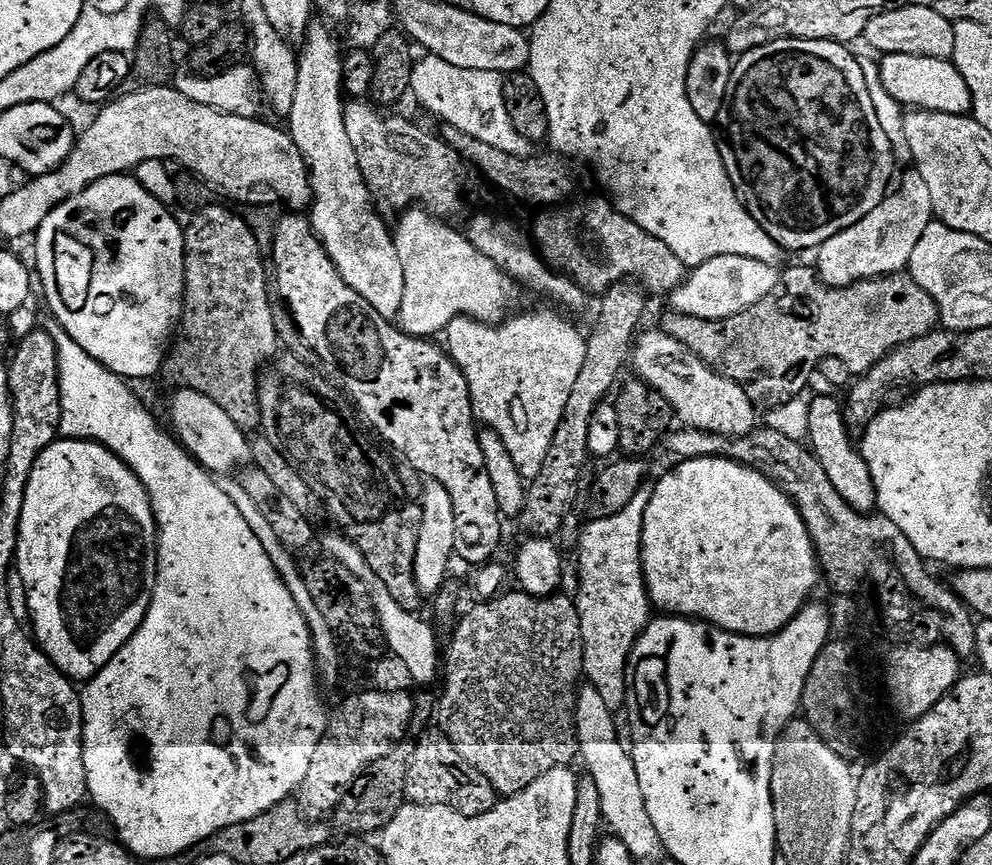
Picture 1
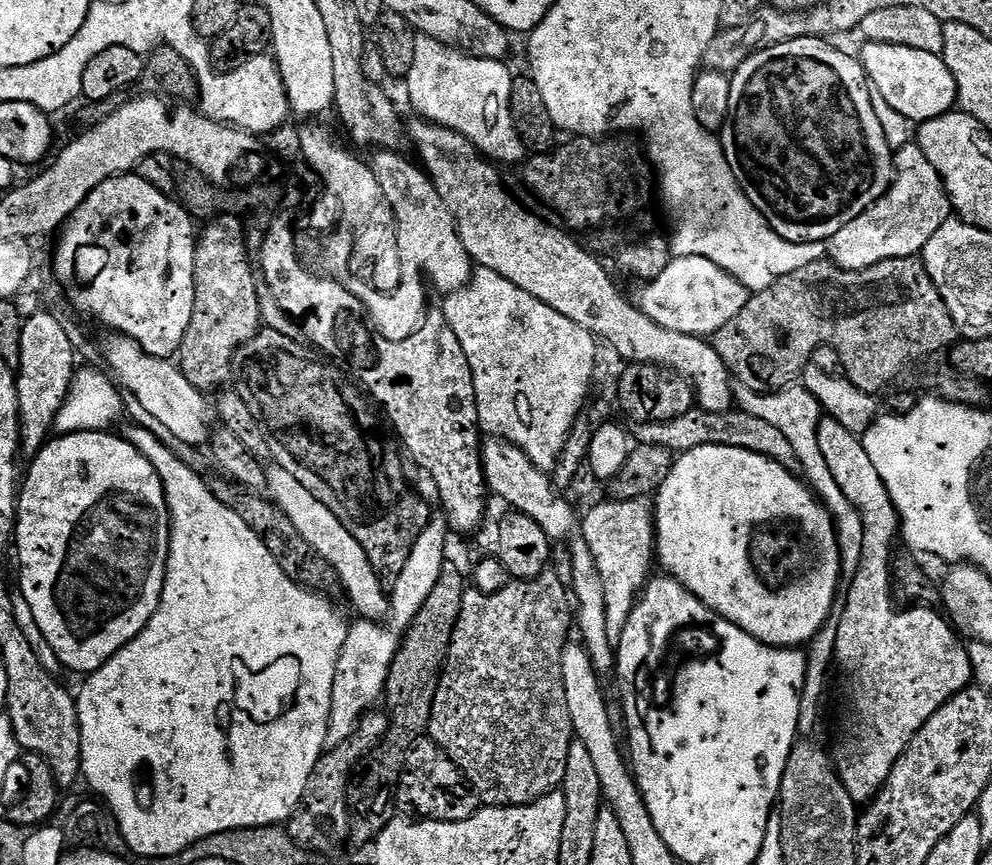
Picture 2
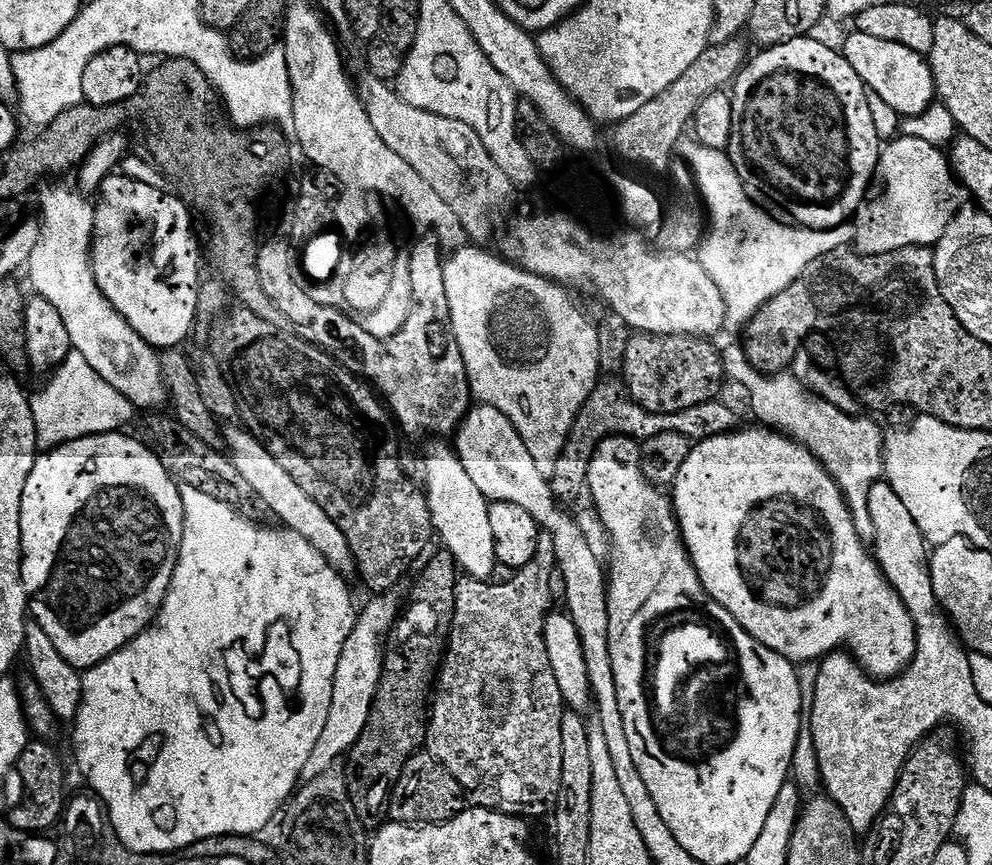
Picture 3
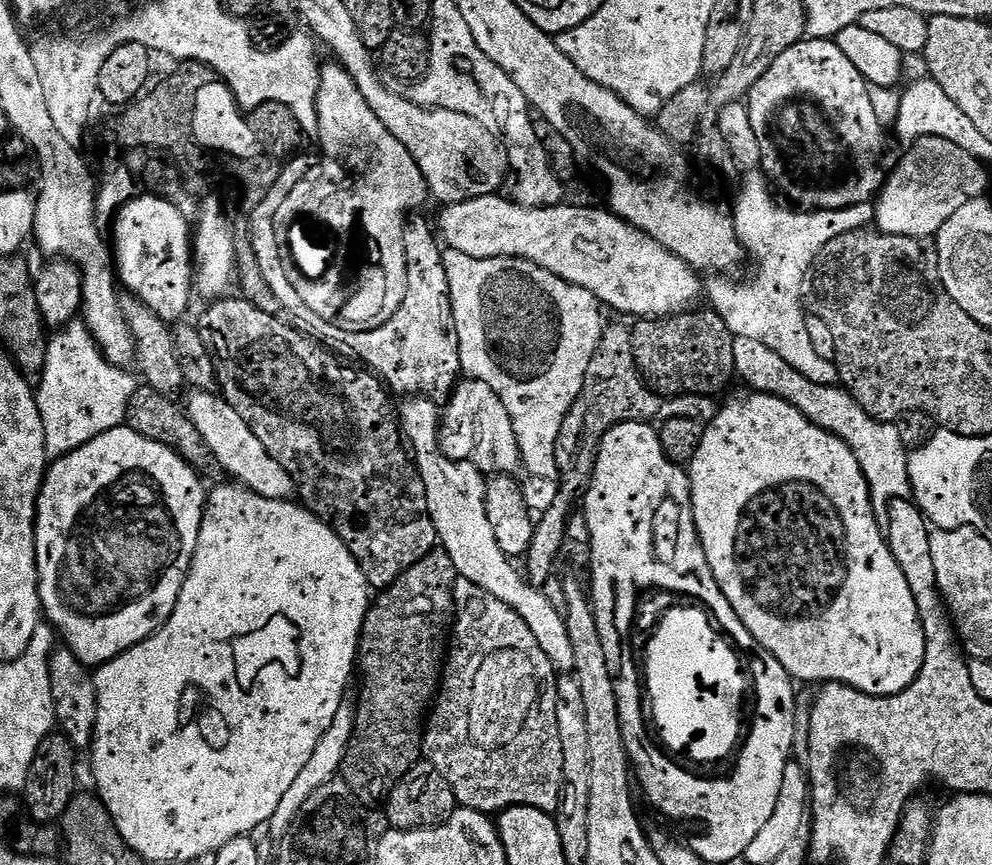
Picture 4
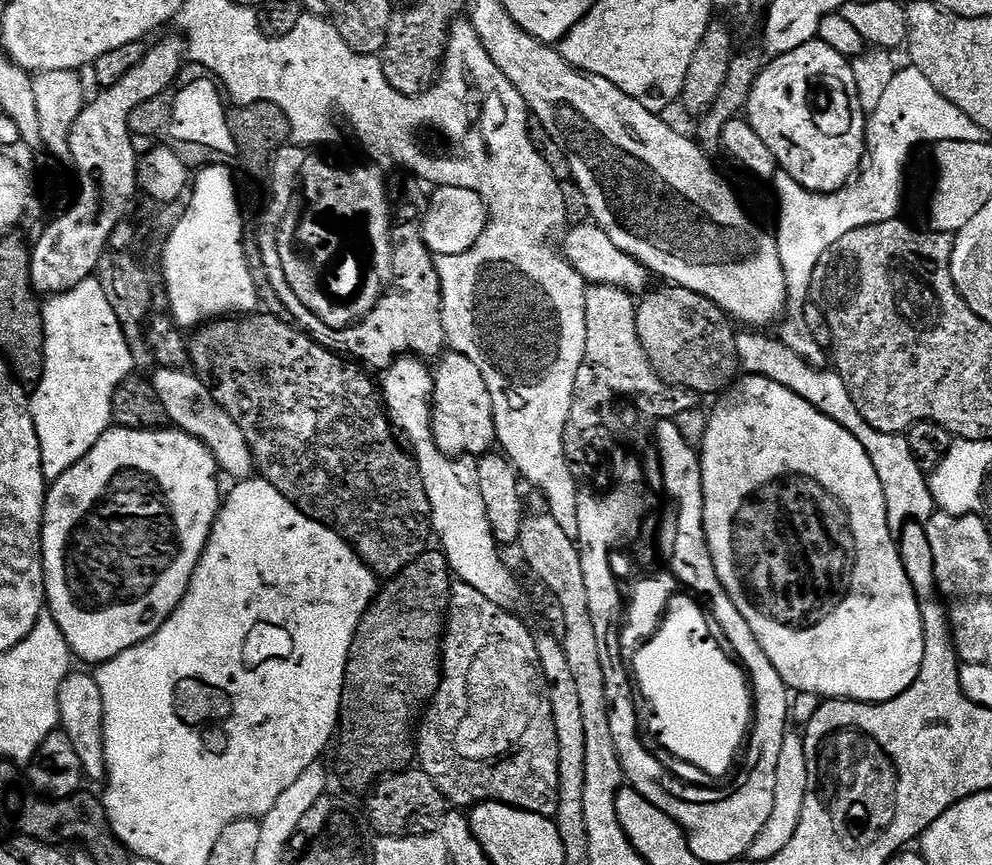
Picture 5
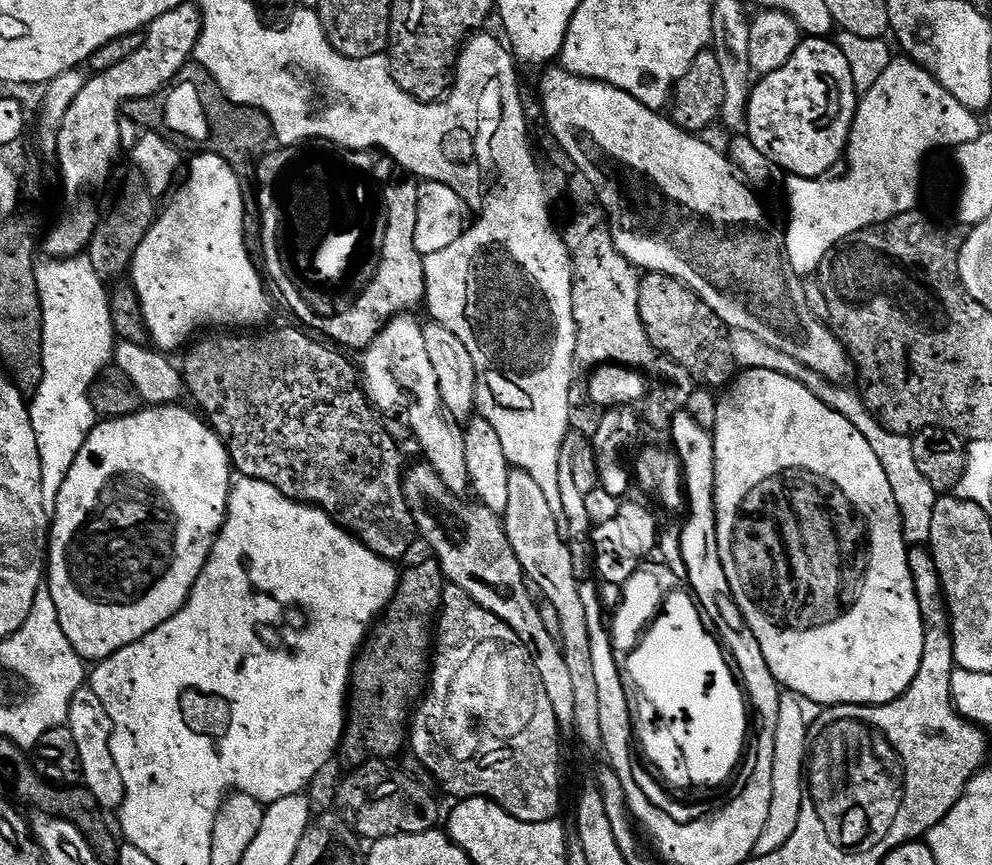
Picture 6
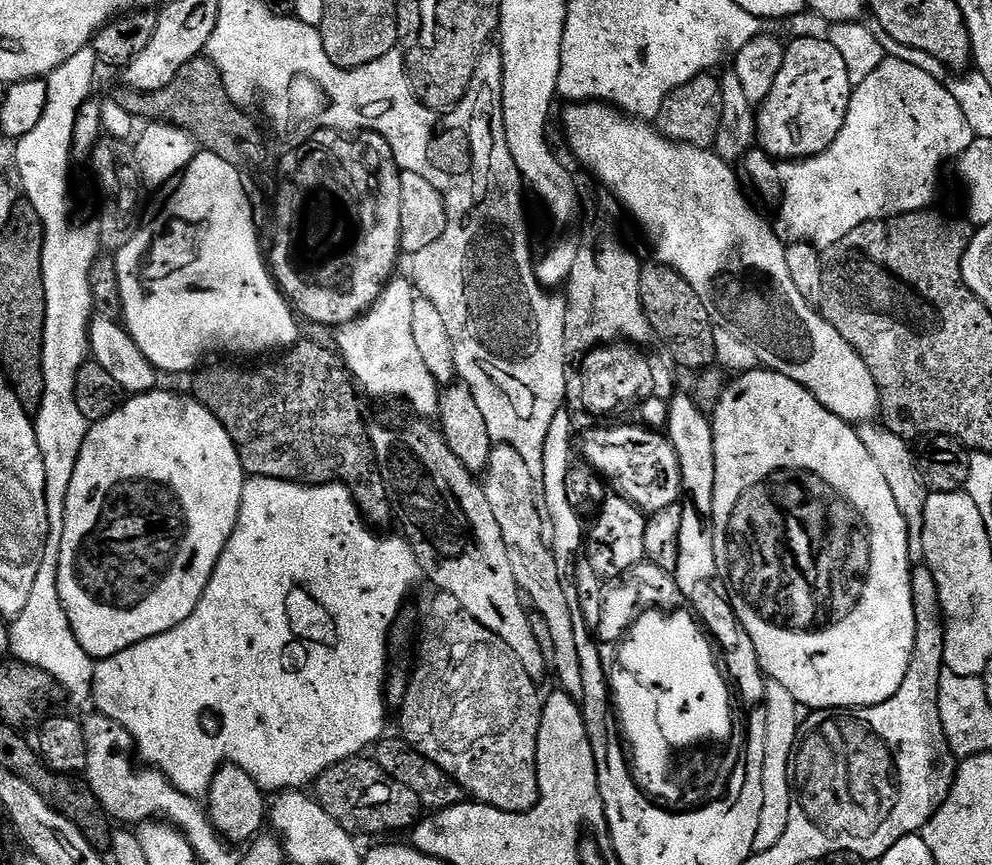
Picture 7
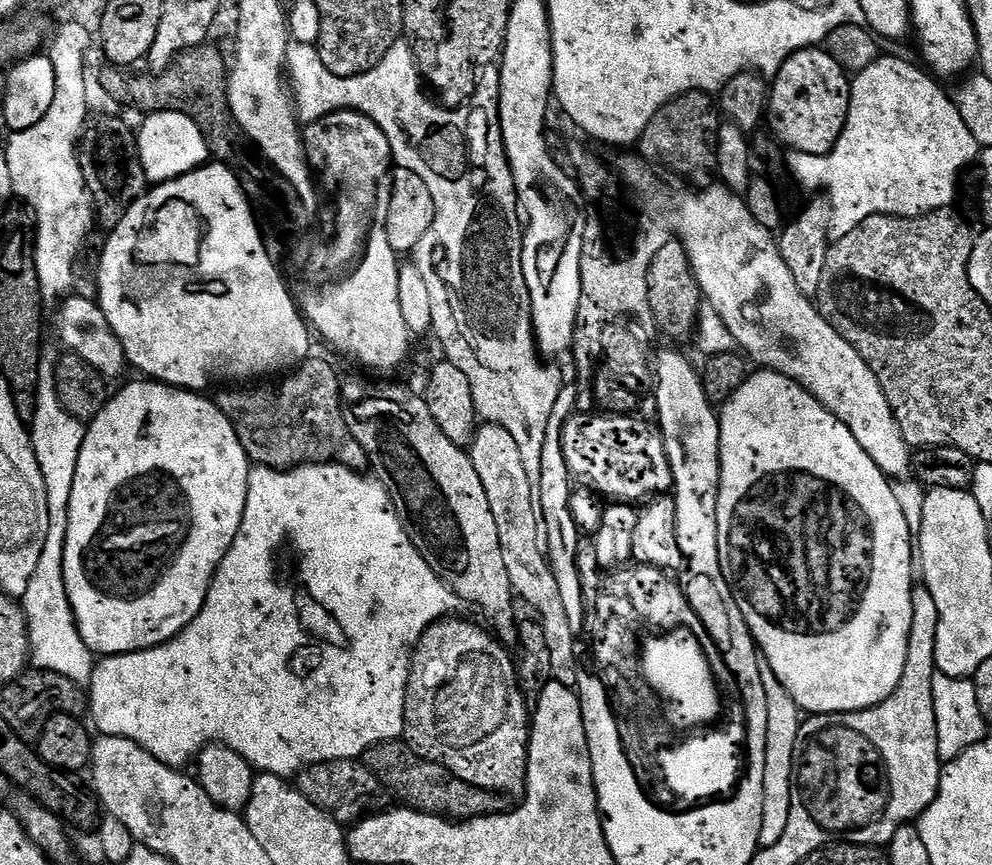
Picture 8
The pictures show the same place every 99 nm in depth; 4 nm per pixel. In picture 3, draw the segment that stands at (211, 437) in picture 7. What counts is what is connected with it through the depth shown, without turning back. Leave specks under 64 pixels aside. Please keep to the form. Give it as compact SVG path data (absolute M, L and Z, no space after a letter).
M123 431L119 432L103 432L100 436L87 436L81 440L71 440L69 444L59 444L57 448L45 451L43 454L37 455L34 462L34 470L30 470L30 478L26 478L26 490L22 494L22 514L20 515L20 525L22 526L22 559L20 561L20 573L22 574L22 582L24 589L28 595L30 605L30 616L35 623L42 626L42 630L46 630L46 634L50 634L50 642L54 642L54 646L58 646L58 654L62 654L62 658L66 658L66 662L70 662L77 670L87 670L100 664L106 658L113 656L118 650L133 640L136 636L141 636L148 625L156 619L156 615L160 612L161 606L164 604L166 594L170 590L170 582L172 575L176 569L176 563L180 557L180 547L182 546L182 534L184 533L184 503L182 502L182 494L180 493L181 485L177 483L171 472L168 471L166 465L158 459L155 452L150 451L144 441L135 435L124 436Z

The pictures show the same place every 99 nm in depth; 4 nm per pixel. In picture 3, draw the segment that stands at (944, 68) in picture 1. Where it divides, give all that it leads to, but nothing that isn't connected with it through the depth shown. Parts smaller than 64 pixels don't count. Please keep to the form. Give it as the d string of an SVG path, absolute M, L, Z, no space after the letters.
M853 31L851 35L844 40L842 54L848 59L850 66L854 66L854 74L862 78L869 92L878 94L878 98L882 98L882 102L886 102L886 106L890 106L901 118L908 118L908 116L919 118L933 107L937 99L936 83L932 77L932 65L921 53L910 50L906 46L898 46L898 42L882 42L882 38L870 38L870 34Z

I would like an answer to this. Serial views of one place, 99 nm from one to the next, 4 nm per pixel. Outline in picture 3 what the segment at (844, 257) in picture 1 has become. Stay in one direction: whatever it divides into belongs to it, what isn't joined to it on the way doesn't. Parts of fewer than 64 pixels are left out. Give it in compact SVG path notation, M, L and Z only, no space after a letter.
M897 135L881 147L880 168L885 172L884 189L880 196L865 199L851 221L850 240L853 240L851 243L855 251L862 256L935 245L949 222L961 211L962 184L949 157L945 153L943 156L937 145L918 135L904 135Z

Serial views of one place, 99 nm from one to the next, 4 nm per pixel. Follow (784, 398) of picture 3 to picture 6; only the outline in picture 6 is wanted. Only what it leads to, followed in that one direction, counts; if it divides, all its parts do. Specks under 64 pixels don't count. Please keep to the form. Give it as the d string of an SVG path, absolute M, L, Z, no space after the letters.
M733 328L729 331L728 337L730 338L730 350L734 350L734 358L741 369L774 370L774 374L786 374L790 378L802 382L802 386L806 386L819 400L826 402L826 406L830 406L830 410L842 414L842 418L846 418L855 426L858 434L862 434L862 438L866 438L866 442L870 442L870 450L874 450L874 454L878 454L878 462L882 462L882 470L886 470L886 482L890 482L890 490L894 490L894 502L898 502L905 542L910 546L927 545L930 538L930 522L934 522L934 506L938 493L918 471L918 465L914 463L914 446L911 439L884 429L868 412L868 408L864 404L864 397L859 391L851 392L844 384L833 384L831 380L825 380L814 370L802 366L802 362L794 362L794 358L790 358L790 354L782 354L782 350L774 350L774 346L766 346L766 342L762 342L762 338L757 338L747 330Z

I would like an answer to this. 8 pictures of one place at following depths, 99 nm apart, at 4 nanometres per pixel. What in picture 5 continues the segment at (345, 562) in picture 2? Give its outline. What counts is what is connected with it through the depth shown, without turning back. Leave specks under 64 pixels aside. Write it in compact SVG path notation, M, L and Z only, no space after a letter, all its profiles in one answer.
M157 367L151 373L150 379L158 398L162 398L162 406L166 410L168 420L180 431L201 440L212 451L216 467L221 473L229 472L230 475L236 476L232 478L237 481L247 480L253 475L254 461L250 446L246 442L246 434L242 434L238 422L234 422L234 418L230 418L230 414L226 414L226 410L218 406L218 402L195 371Z

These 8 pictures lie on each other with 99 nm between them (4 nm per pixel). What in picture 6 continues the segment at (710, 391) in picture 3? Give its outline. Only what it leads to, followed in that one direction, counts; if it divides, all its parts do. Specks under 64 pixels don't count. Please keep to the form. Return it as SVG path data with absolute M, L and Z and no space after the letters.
M649 272L640 277L638 298L642 326L646 326L646 334L657 352L669 356L678 366L686 366L697 385L720 390L732 383L738 365L734 350L730 350L730 329L689 284L661 272Z

